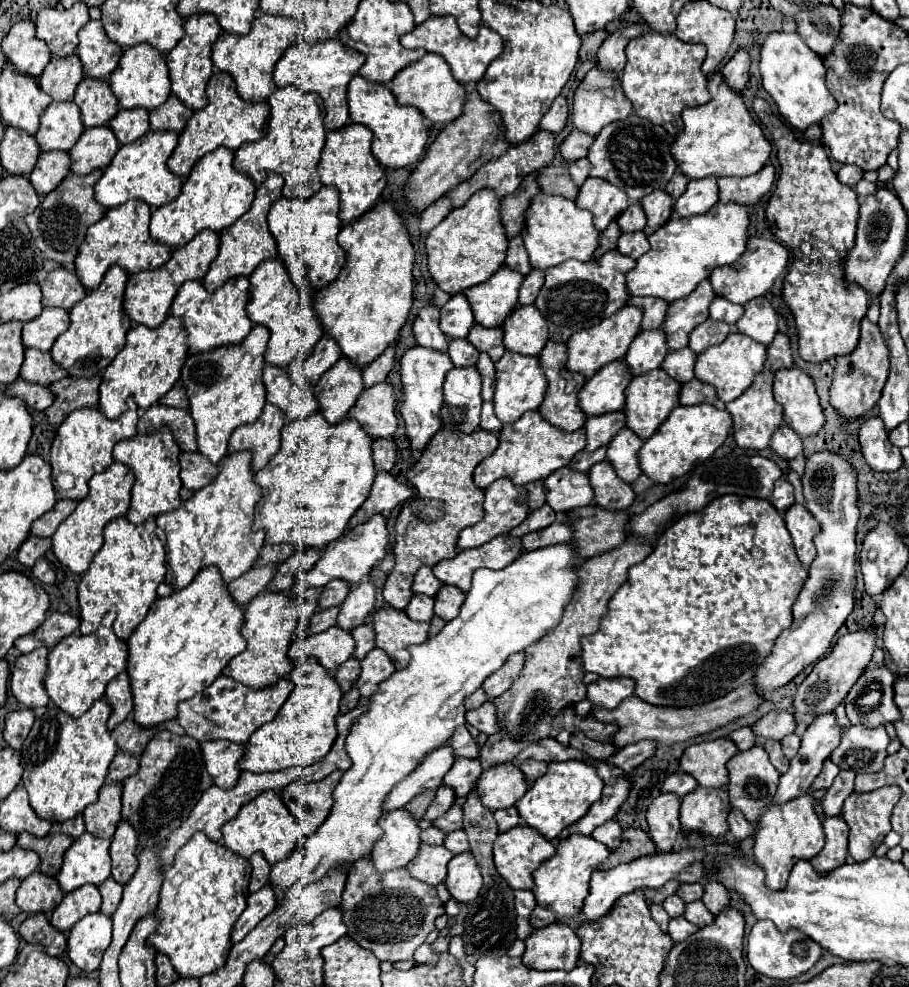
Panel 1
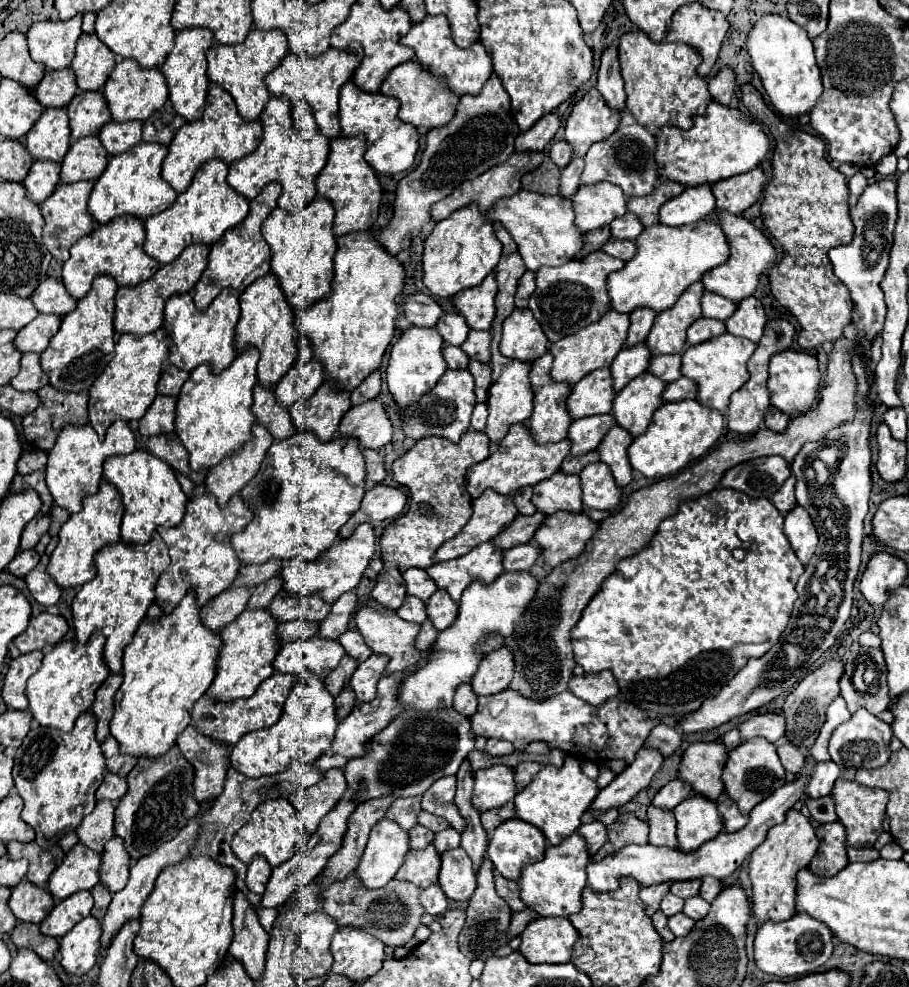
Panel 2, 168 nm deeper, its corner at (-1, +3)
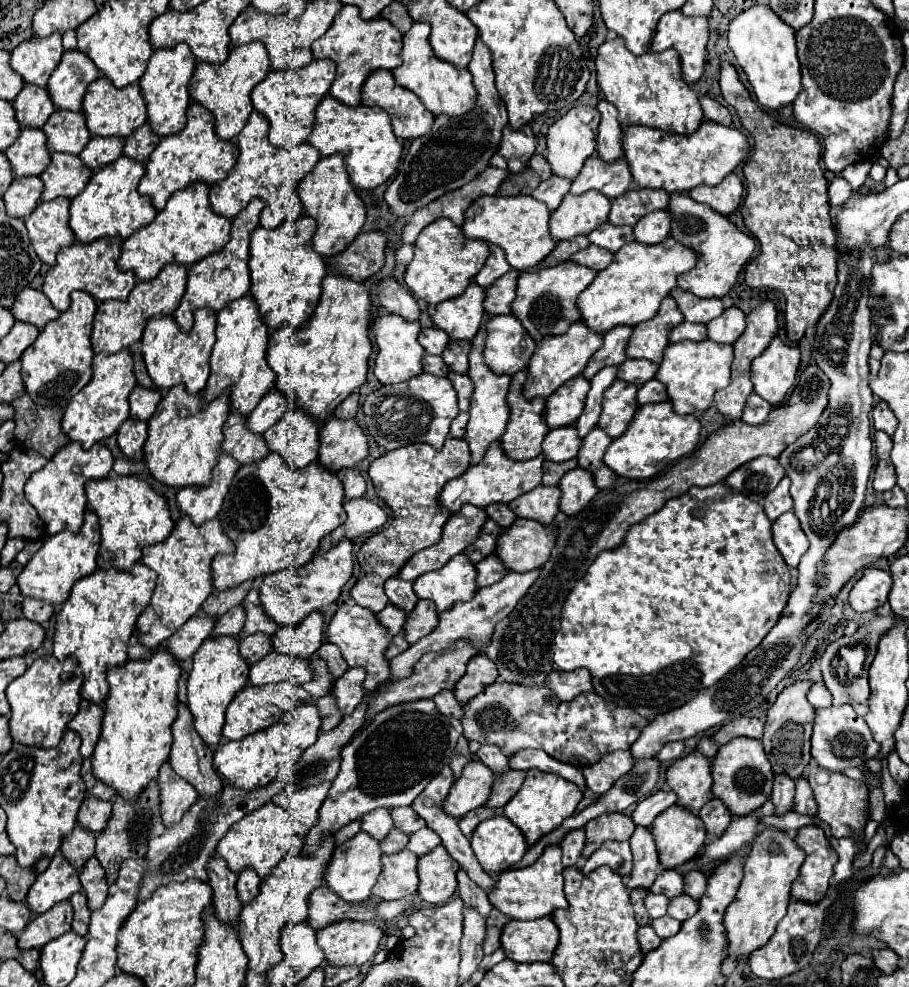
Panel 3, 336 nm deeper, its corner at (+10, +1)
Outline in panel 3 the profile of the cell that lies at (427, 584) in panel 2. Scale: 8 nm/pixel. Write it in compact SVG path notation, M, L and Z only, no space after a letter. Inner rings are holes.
M391 577L385 581L385 595L389 597L389 603L403 609L405 613L409 613L415 607L415 603L419 601L413 593L413 583L401 581L397 577Z

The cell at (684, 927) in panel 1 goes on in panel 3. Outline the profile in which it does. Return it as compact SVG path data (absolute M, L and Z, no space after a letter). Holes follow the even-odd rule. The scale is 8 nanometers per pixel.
M665 915L665 917L659 917L659 919L651 921L651 927L655 929L655 933L657 933L661 939L667 939L667 937L671 937L671 935L675 935L675 933L679 931L681 923L675 921L673 917Z

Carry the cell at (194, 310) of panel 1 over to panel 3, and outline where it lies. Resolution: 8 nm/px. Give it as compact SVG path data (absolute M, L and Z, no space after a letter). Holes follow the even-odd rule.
M207 309L195 311L195 325L191 329L191 335L181 333L175 319L167 315L167 317L151 319L141 339L143 361L153 385L159 391L167 391L173 385L183 383L187 393L191 395L201 393L205 389L205 383L209 379L209 355L213 345L215 345L215 313Z

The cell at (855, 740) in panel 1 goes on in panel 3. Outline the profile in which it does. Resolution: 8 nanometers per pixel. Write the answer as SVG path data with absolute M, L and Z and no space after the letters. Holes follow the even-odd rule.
M849 703L831 705L831 707L815 709L811 755L821 767L825 767L829 771L843 771L847 767L859 767L865 761L877 757L879 755L879 745L873 741L865 719L859 717Z

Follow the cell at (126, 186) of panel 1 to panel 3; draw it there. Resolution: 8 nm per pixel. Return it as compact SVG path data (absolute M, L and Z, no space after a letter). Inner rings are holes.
M119 157L115 163L105 165L89 179L85 191L81 191L71 201L71 219L69 227L79 243L93 243L101 237L121 237L127 239L137 229L149 225L157 211L151 205L149 197L137 193L137 185L145 173L143 163L137 163L129 157Z

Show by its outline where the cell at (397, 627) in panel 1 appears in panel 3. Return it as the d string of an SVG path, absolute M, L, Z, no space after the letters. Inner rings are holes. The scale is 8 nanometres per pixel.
M341 605L327 627L327 641L339 647L349 667L363 667L367 671L367 677L363 681L365 691L373 691L391 675L389 663L385 659L385 649L391 643L391 635L381 627L381 623L377 623L375 613L369 609L363 609L359 605Z

